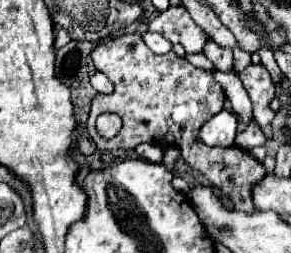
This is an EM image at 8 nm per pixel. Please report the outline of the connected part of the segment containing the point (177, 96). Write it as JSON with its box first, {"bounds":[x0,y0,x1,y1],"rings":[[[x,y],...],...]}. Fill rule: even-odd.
{"bounds":[87,32,267,214],"rings":[[[139,32],[101,40],[91,52],[91,58],[93,58],[95,68],[105,72],[115,86],[113,94],[109,96],[97,94],[91,104],[87,132],[89,132],[89,138],[93,134],[93,142],[97,144],[97,148],[131,150],[141,142],[177,146],[183,154],[183,160],[193,170],[203,174],[213,188],[221,190],[231,200],[233,210],[245,212],[245,214],[255,212],[251,194],[253,194],[253,186],[267,174],[265,166],[239,146],[211,148],[211,146],[205,146],[199,138],[201,126],[209,118],[213,118],[217,112],[221,112],[223,102],[225,102],[225,92],[213,80],[213,74],[209,70],[195,68],[187,58],[179,58],[173,50],[167,54],[153,54],[143,44],[143,38]],[[103,112],[113,112],[121,116],[123,120],[121,132],[111,140],[99,136],[95,130],[95,118]]]}

